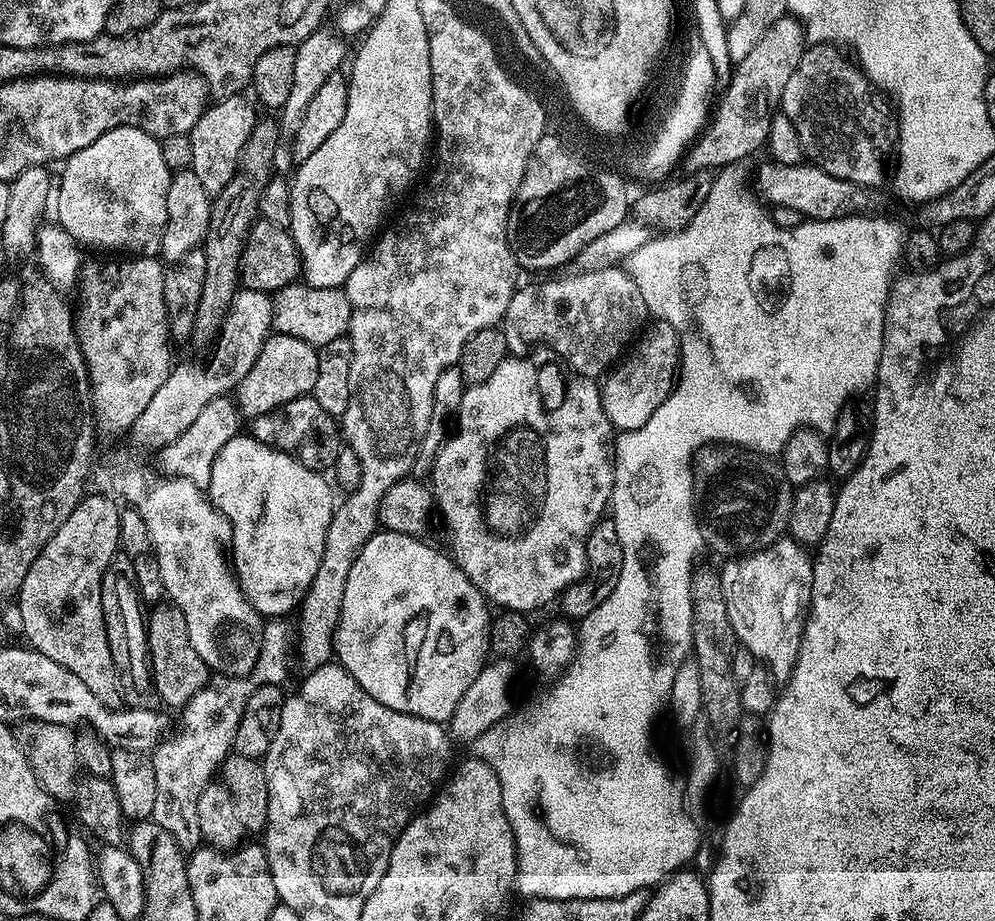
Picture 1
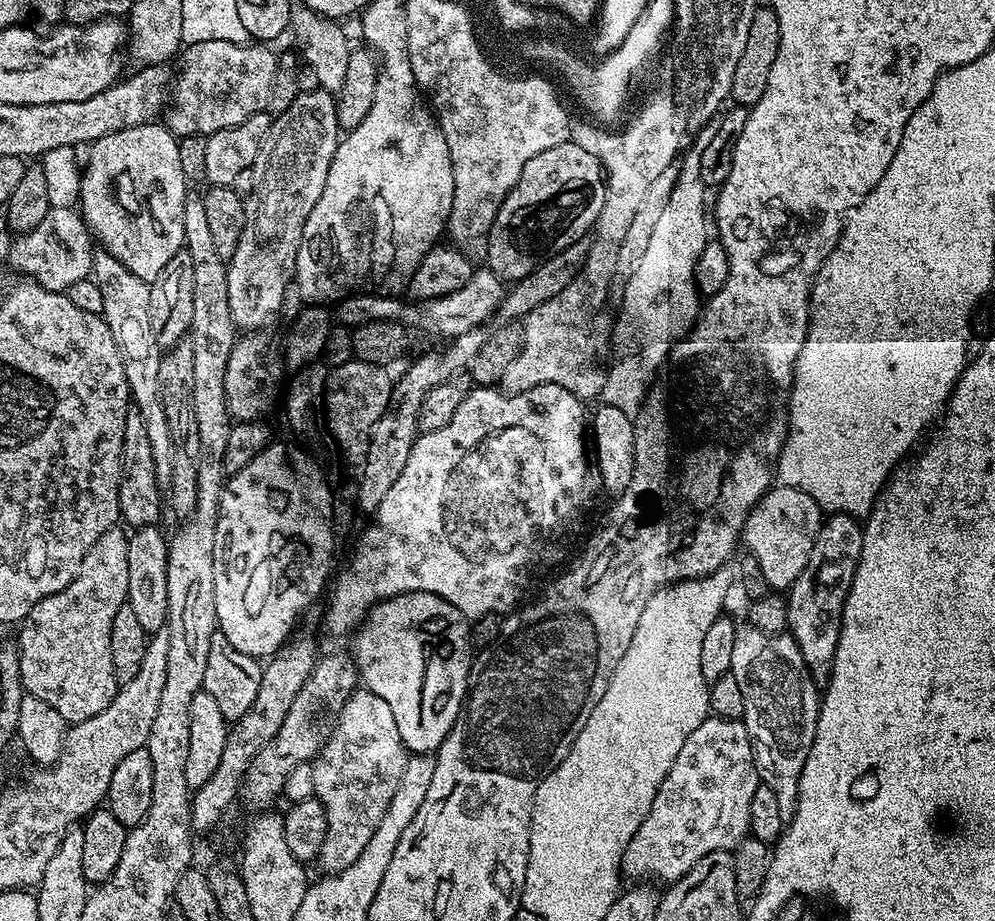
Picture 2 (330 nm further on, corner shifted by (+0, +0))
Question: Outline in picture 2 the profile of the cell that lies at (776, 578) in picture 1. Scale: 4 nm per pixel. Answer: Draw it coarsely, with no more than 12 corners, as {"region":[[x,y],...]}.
{"region":[[737,631],[760,783],[796,813],[821,689],[790,634]]}

